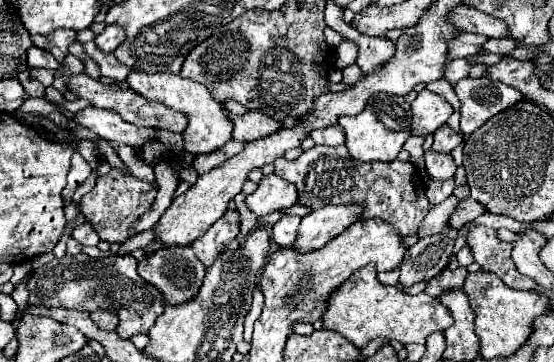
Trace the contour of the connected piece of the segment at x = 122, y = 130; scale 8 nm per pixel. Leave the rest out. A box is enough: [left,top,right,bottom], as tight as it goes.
[73,105,155,149]

